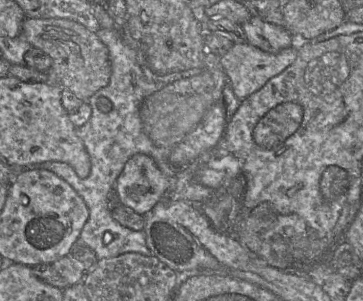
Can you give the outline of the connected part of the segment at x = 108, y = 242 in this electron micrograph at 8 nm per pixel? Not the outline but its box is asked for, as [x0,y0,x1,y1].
[32,28,200,260]

